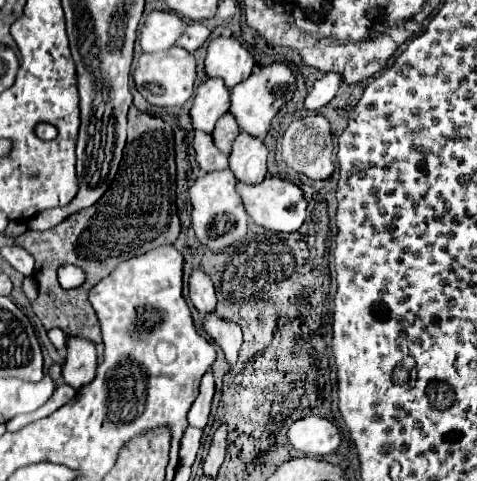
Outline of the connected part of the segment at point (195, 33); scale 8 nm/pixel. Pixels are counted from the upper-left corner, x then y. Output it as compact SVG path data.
M193 22L185 28L183 36L177 40L177 46L189 50L189 52L195 52L199 46L203 46L203 42L209 38L209 28L199 24L199 22Z

